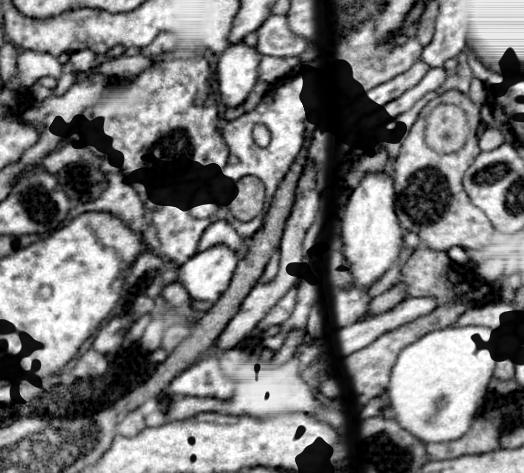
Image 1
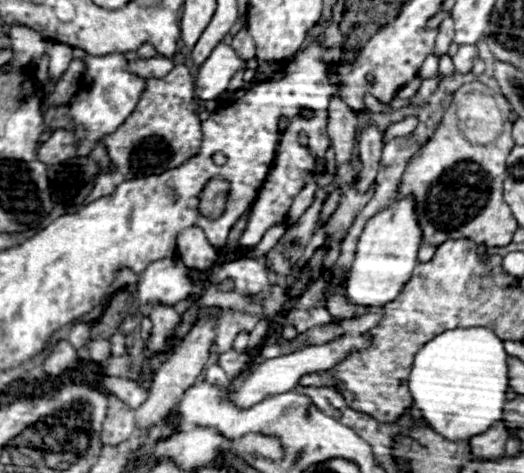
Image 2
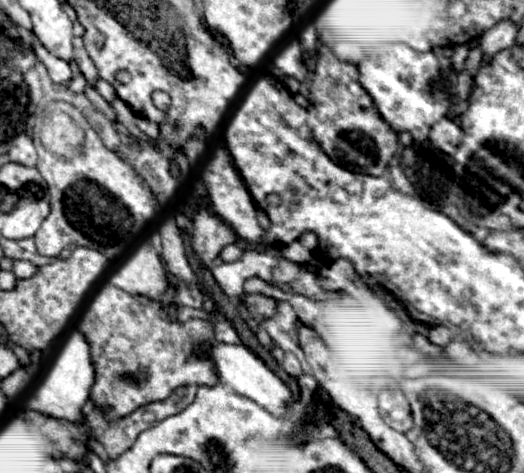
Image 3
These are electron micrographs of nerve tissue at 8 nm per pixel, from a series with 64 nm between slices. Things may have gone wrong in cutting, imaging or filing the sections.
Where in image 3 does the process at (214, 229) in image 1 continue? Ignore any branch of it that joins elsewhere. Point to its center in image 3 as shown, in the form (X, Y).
(300, 252)

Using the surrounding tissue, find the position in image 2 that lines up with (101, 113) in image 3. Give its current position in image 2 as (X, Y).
(436, 94)

